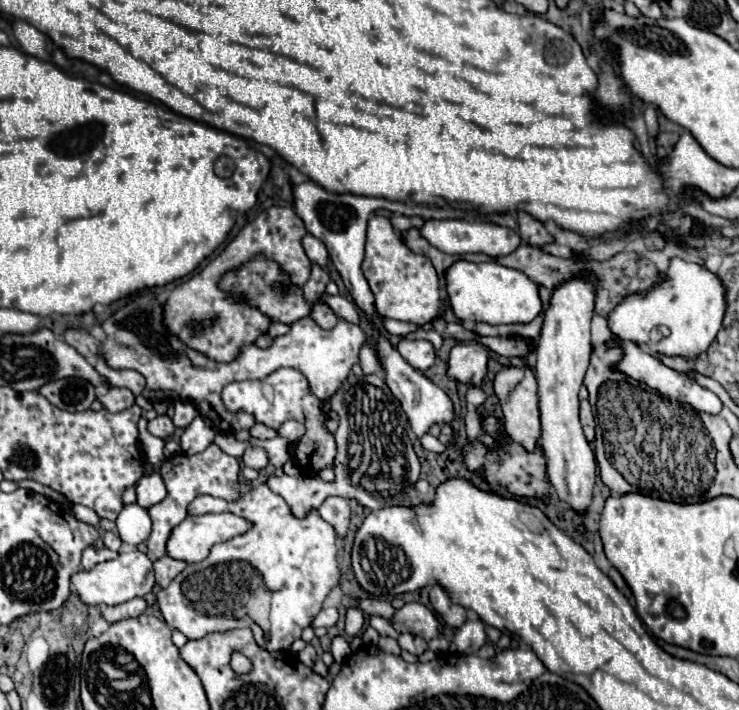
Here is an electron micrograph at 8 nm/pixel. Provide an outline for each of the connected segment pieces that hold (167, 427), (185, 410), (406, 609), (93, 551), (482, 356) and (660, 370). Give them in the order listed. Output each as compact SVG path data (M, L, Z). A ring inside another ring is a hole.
M162 415L162 417L156 417L156 419L148 421L148 431L150 431L152 435L156 435L156 437L166 439L166 437L170 437L176 429L174 429L174 425L172 425L172 419L170 419L168 415Z
M177 400L174 402L173 423L176 428L187 427L199 415L198 409L190 401Z
M406 603L404 607L396 609L392 617L392 627L398 633L420 635L426 641L434 639L440 633L438 619L420 603Z
M88 547L86 551L84 551L84 555L82 555L82 565L84 565L84 569L92 569L92 567L96 567L98 563L104 563L104 561L108 561L108 559L114 559L116 557L116 553L114 551L110 551L110 549L96 549L96 547Z
M476 341L458 343L450 349L446 373L454 381L478 387L486 377L486 363L488 363L488 351L484 345Z
M620 341L620 347L624 351L624 359L618 363L618 371L626 373L628 377L640 381L640 383L646 383L648 387L656 389L660 395L664 397L670 397L670 399L676 399L680 403L686 403L686 405L692 405L696 411L704 411L704 413L710 413L710 415L718 415L720 409L722 409L722 401L708 389L700 387L694 379L662 365L656 357L652 357L650 353L646 353L638 343L632 343L632 341Z

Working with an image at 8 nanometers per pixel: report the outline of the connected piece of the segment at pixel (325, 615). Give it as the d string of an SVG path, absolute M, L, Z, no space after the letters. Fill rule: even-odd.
M328 607L328 609L322 609L318 615L316 615L316 619L312 621L312 627L334 627L336 625L336 621L338 621L338 609L336 607Z

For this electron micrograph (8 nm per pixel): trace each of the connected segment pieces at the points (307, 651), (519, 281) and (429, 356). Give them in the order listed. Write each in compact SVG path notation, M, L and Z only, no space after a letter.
M306 645L298 655L298 661L302 661L306 667L314 667L314 661L316 661L316 649L312 645Z
M460 259L444 271L444 281L450 307L464 323L530 323L542 311L538 285L522 271L500 263L470 263Z
M402 339L398 345L398 353L418 371L426 371L434 365L436 359L436 349L430 341L408 341Z

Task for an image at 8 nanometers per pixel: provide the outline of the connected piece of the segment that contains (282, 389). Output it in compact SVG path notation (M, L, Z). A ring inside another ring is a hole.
M278 369L262 381L230 383L222 391L222 403L228 411L250 413L256 419L256 423L264 423L266 427L272 427L272 429L278 429L288 419L300 421L304 425L306 433L294 443L292 455L294 455L294 461L298 463L302 475L314 477L322 469L332 467L334 457L336 457L336 441L334 441L334 435L326 429L326 411L324 411L322 401L316 399L316 395L312 395L312 391L308 387L308 379L304 379L304 375L300 371Z

